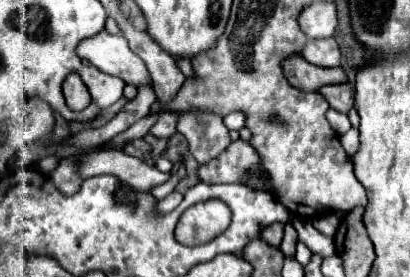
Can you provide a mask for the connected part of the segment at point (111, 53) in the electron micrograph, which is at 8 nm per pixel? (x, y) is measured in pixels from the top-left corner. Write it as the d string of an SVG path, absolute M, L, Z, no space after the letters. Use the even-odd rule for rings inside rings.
M106 30L90 40L82 40L78 56L90 60L96 68L106 74L122 78L130 86L152 86L148 68L140 56L136 56L122 34L108 34Z

